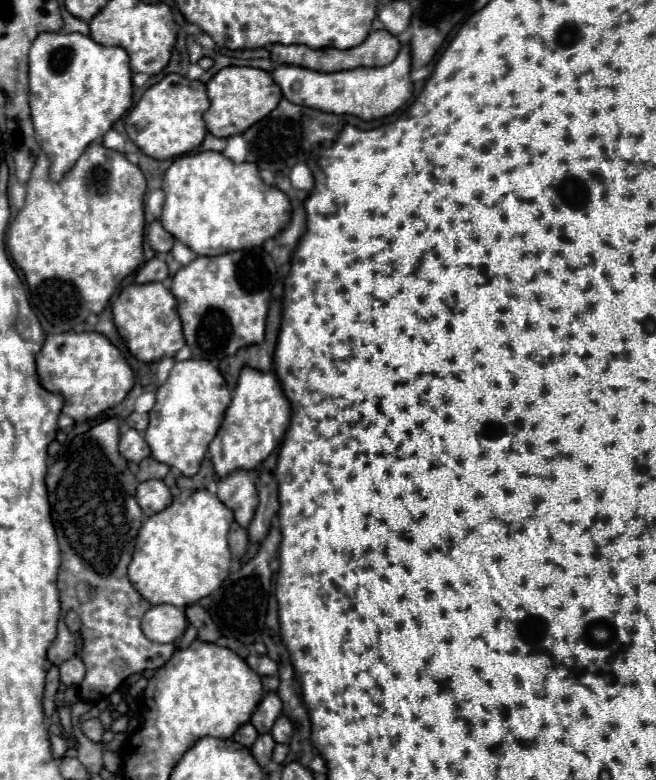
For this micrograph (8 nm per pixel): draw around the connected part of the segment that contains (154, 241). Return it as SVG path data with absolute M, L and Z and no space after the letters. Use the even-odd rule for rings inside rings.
M154 220L148 228L148 244L152 246L154 252L158 254L168 254L174 246L174 238L162 228L162 224L158 220Z

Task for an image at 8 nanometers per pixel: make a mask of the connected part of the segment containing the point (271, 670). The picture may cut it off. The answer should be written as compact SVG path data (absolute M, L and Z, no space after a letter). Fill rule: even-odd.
M248 656L246 662L260 676L274 676L278 672L278 664L268 656Z

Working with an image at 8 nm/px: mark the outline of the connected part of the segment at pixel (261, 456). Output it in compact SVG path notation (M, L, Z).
M244 368L238 378L238 386L234 388L232 404L226 410L224 422L210 442L210 460L214 464L216 476L226 478L236 470L252 472L256 470L270 452L282 440L290 422L290 406L280 390L280 382L272 372L264 374L252 368Z

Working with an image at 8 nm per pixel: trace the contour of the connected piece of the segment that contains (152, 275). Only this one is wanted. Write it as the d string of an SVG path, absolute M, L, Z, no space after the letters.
M156 256L138 268L134 282L136 284L148 284L148 282L162 282L166 278L168 278L168 266L160 256Z

